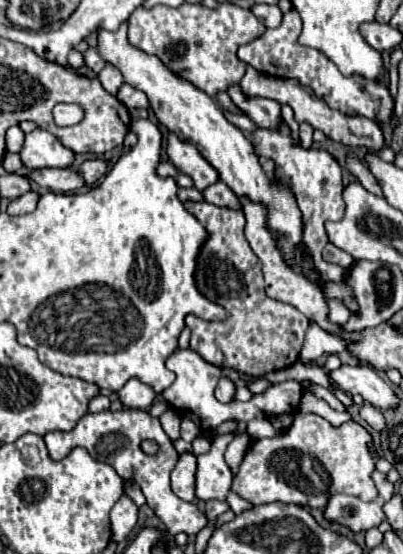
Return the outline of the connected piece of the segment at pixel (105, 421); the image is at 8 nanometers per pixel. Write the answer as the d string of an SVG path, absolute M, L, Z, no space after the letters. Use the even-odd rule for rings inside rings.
M121 409L121 411L103 411L103 413L87 413L83 415L83 419L79 419L79 423L63 433L63 431L53 431L45 435L45 443L49 449L49 455L53 459L61 459L65 457L73 447L85 447L91 457L95 457L97 461L103 461L107 465L111 465L117 475L125 481L133 481L141 487L147 505L155 511L155 515L165 523L167 531L175 537L177 533L187 533L187 535L197 535L207 519L205 515L197 509L197 505L187 503L183 499L179 499L171 487L169 487L169 473L173 471L179 453L175 451L171 439L167 437L167 433L163 431L159 419L151 417L147 411L141 409ZM145 439L155 439L159 443L159 455L149 457L141 451L141 441Z

